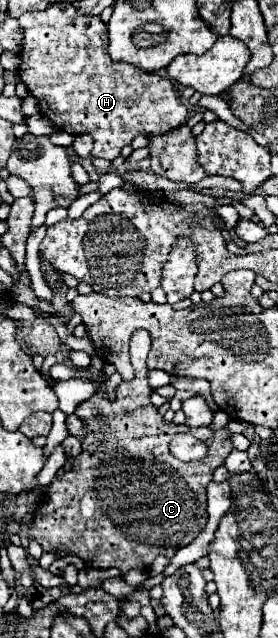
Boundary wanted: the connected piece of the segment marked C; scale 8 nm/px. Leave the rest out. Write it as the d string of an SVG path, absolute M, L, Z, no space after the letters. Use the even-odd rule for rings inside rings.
M142 347L142 355L138 355L138 375L128 383L122 381L116 387L116 399L112 401L104 393L108 377L102 373L102 359L92 357L92 363L88 367L92 375L88 377L88 381L98 391L88 401L82 401L74 411L84 423L84 437L80 439L82 451L72 459L72 469L50 483L40 509L32 517L32 525L28 531L28 535L44 547L44 551L58 551L60 555L72 553L84 561L92 561L92 567L116 567L122 573L130 569L146 571L158 555L174 557L180 547L192 543L204 529L208 519L206 485L212 481L214 469L224 465L224 459L234 449L230 431L228 427L222 427L214 433L212 427L190 429L188 425L176 425L172 421L166 423L158 409L150 403L152 389L148 385L146 351L148 349ZM176 431L192 431L194 437L204 437L208 455L200 461L190 463L172 457L168 451L168 443Z

